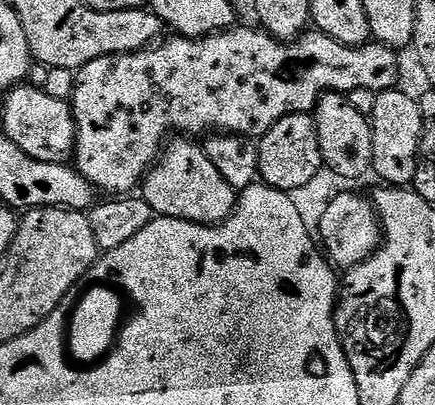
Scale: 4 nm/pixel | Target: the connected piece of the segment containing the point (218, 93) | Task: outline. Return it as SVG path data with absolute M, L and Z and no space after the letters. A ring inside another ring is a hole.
M238 25L232 30L222 30L219 34L208 34L205 38L173 36L170 37L170 42L162 41L152 48L136 50L133 54L115 54L112 58L91 60L91 64L87 64L76 71L77 79L75 80L75 88L71 99L75 124L77 125L75 168L91 183L94 191L101 192L101 190L106 190L106 195L109 196L132 195L140 187L145 175L153 169L155 163L160 159L163 147L170 136L176 134L181 136L197 136L193 134L201 134L200 136L205 136L210 132L220 132L222 134L244 136L249 140L257 140L260 139L262 134L267 133L283 116L310 113L316 107L319 99L330 92L348 96L355 88L367 88L368 90L380 92L394 89L398 85L397 77L401 74L401 62L397 59L398 51L394 47L384 46L382 42L373 40L364 46L348 46L347 44L339 44L339 40L320 32L306 32L299 38L285 41L274 38L272 34L264 29L256 28L257 30L252 30L249 26L240 26Z

